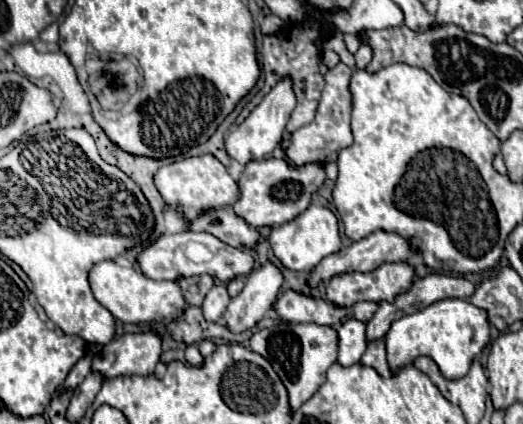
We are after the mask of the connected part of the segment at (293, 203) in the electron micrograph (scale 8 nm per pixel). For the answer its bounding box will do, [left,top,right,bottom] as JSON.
[233,159,325,227]

